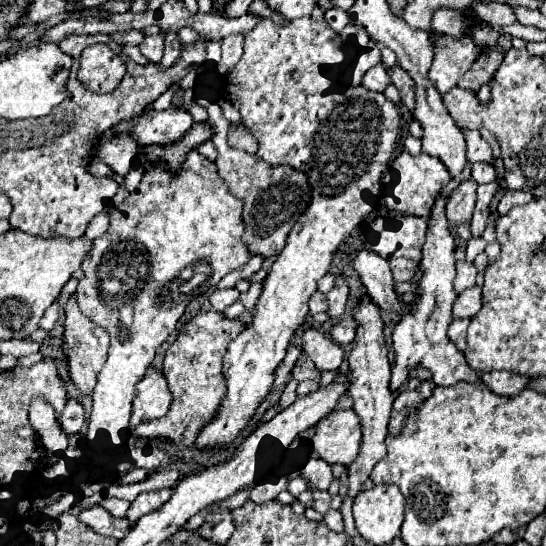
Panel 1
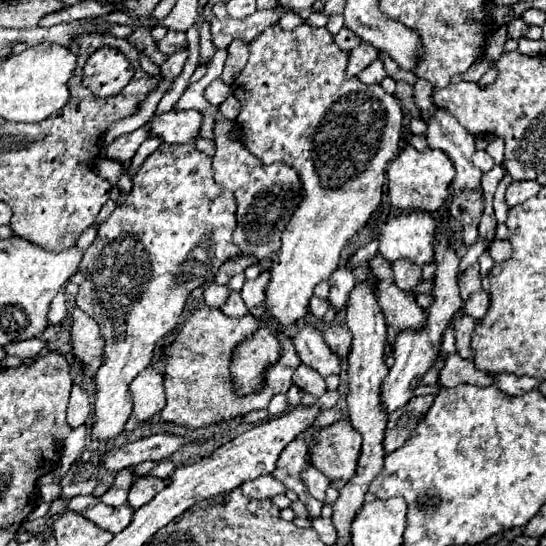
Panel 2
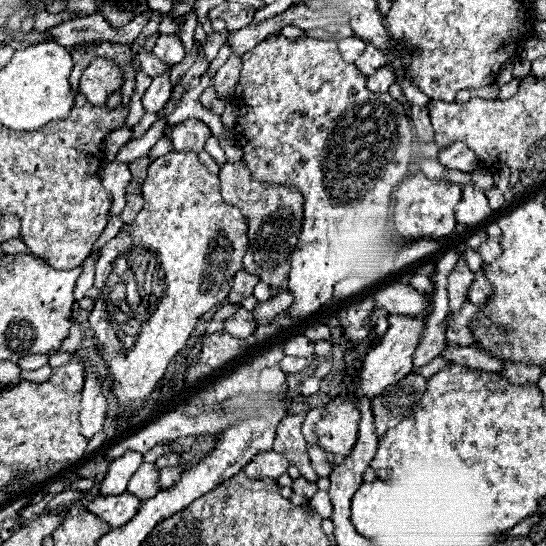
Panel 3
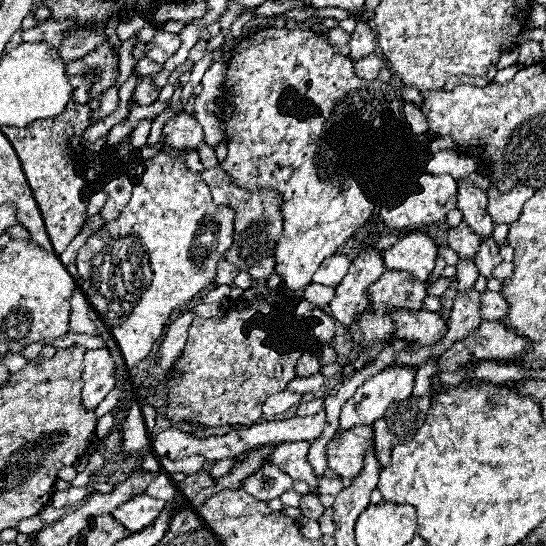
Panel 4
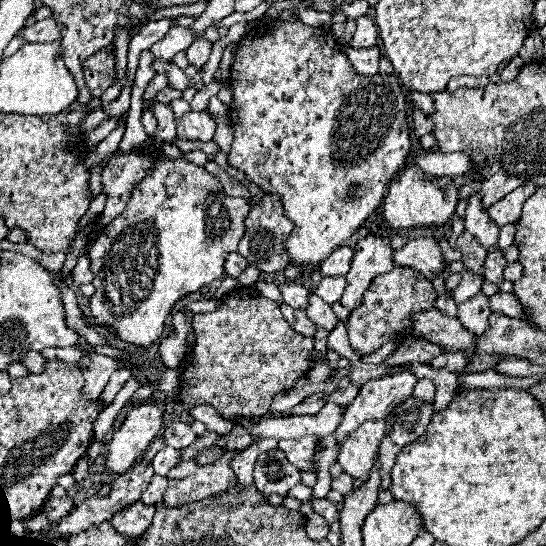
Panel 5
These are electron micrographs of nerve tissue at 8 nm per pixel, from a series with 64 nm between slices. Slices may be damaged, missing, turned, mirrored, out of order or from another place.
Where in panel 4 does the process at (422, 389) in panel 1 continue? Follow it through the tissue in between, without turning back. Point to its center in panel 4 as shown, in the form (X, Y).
(403, 419)

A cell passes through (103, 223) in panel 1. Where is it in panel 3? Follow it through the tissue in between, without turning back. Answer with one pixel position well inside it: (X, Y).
(87, 280)

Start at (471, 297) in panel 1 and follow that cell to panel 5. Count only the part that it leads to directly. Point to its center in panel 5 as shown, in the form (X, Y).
(504, 303)

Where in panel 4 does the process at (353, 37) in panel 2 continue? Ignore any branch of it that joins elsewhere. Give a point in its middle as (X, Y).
(340, 41)

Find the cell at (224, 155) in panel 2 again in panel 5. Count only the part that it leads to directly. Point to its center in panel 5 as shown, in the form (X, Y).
(267, 229)

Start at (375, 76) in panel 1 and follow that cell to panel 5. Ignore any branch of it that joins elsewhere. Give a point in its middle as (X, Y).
(367, 63)

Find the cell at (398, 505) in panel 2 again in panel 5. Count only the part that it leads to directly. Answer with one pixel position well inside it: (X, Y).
(388, 531)

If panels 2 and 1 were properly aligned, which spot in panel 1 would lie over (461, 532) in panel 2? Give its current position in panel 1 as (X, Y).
(461, 536)

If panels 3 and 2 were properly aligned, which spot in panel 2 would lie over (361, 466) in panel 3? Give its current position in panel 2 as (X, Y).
(365, 492)

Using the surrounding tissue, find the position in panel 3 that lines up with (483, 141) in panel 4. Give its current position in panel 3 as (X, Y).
(495, 156)

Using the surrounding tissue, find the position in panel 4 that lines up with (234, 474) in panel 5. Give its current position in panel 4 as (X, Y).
(225, 480)

